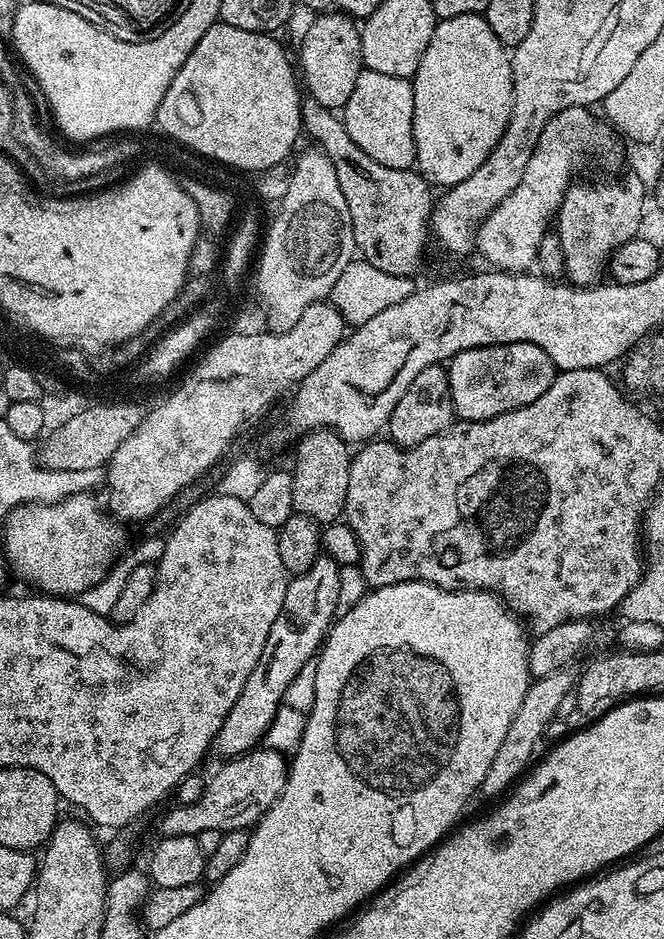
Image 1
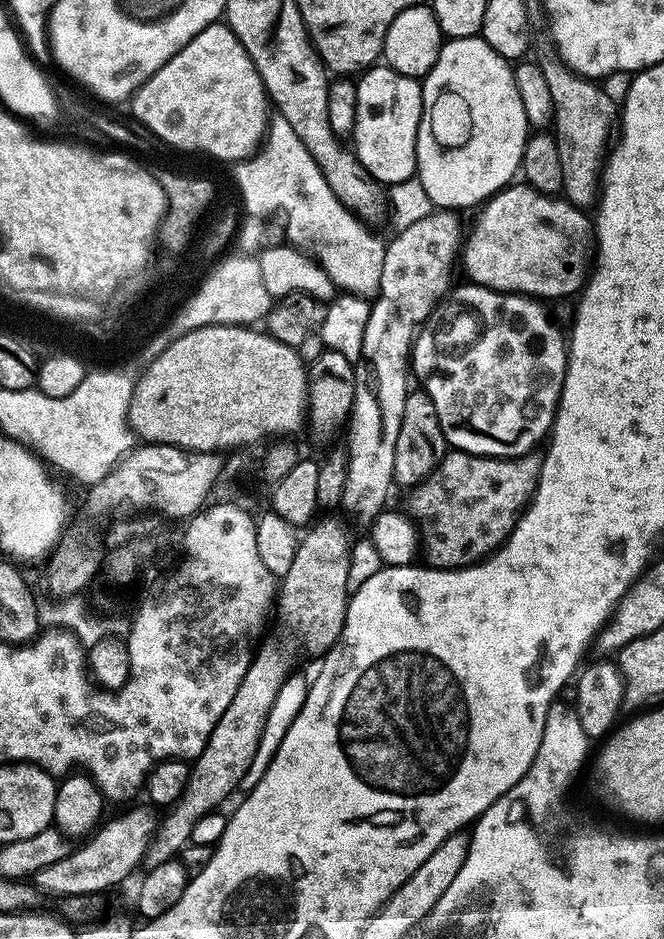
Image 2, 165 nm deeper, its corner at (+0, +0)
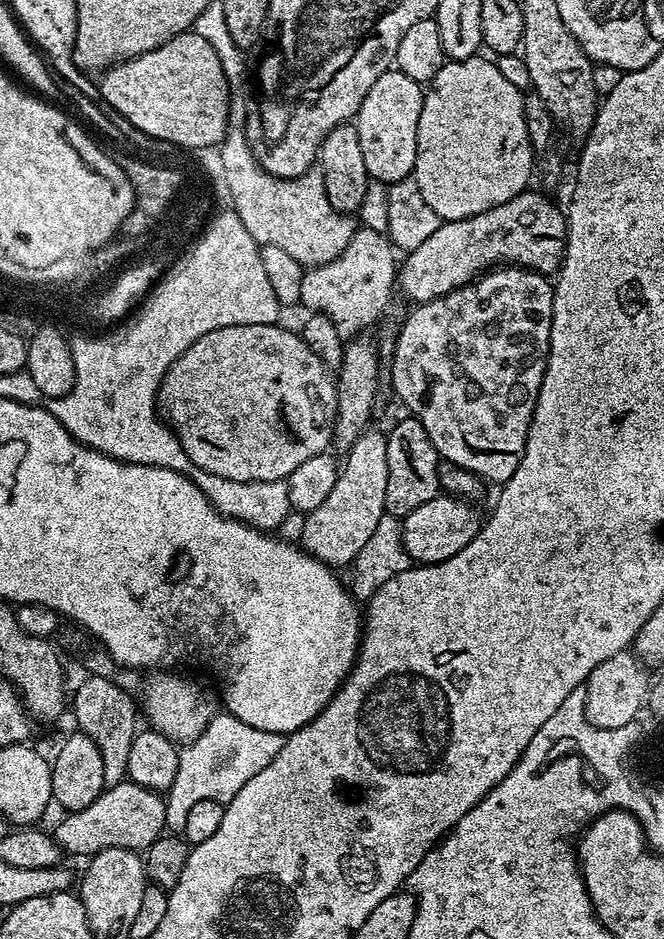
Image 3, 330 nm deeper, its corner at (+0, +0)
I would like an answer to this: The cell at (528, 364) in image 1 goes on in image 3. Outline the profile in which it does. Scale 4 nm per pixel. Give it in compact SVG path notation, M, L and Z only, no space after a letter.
M504 266L499 270L489 271L481 275L471 286L458 288L455 292L446 294L428 304L413 307L412 313L404 320L400 333L394 339L394 347L390 357L392 363L392 388L396 396L409 408L411 415L422 422L430 442L436 448L441 461L465 468L480 477L481 481L493 480L496 486L503 485L518 470L518 462L524 453L528 441L528 431L532 415L538 402L538 394L542 386L542 378L548 365L548 347L550 346L550 326L552 325L552 294L554 284L545 273L533 272L530 268Z

